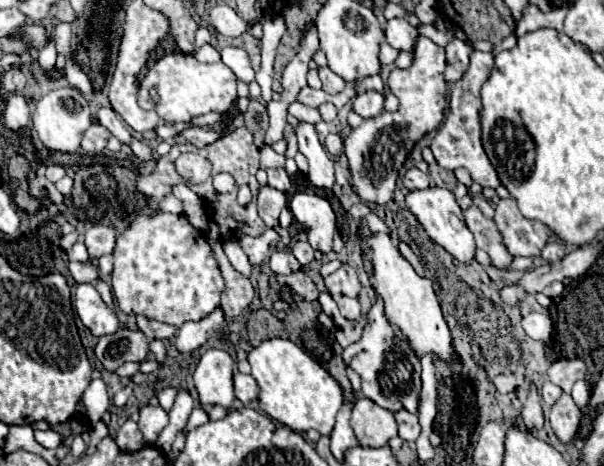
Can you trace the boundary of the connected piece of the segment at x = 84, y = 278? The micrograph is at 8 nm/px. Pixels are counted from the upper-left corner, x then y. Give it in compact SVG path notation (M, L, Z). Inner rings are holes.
M70 263L68 269L76 283L94 283L98 277L96 269L90 263Z

